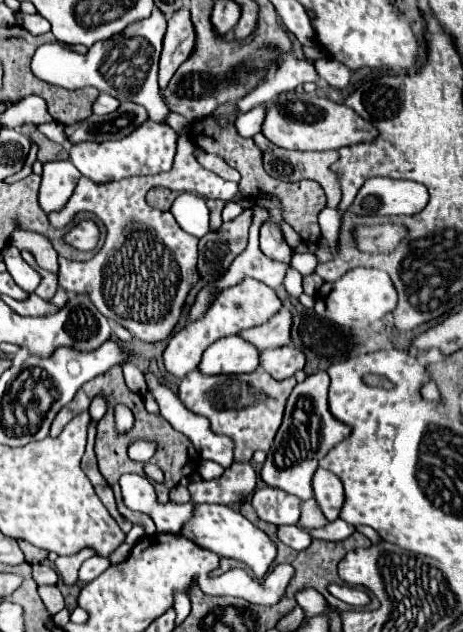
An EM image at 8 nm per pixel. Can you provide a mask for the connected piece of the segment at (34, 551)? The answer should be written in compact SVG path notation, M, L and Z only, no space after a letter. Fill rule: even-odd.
M17 539L19 547L22 549L26 561L30 563L30 565L36 565L36 563L42 563L46 557L48 557L48 551L42 551L42 549L38 549L38 547L32 547L32 545L28 545L28 542Z

